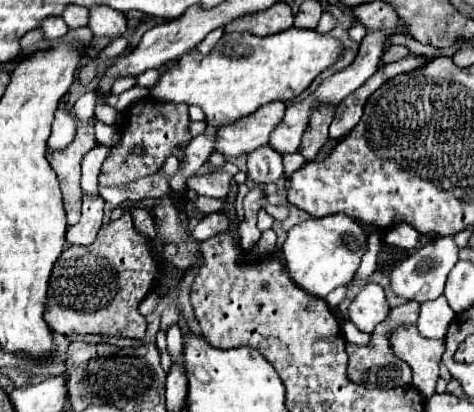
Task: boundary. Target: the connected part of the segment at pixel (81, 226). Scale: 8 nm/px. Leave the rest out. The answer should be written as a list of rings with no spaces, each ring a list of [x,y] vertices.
[[[83,191],[83,213],[79,223],[67,227],[67,243],[89,245],[95,241],[103,221],[103,205],[105,201],[101,195],[87,195]]]

